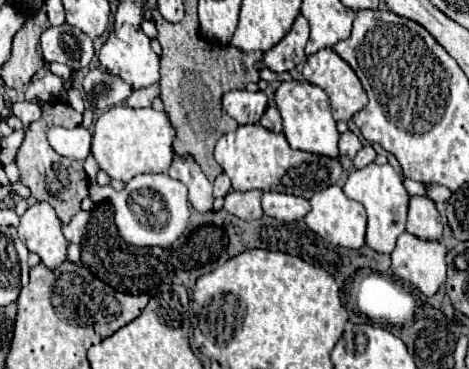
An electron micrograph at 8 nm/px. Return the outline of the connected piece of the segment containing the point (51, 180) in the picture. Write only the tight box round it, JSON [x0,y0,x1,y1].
[17,100,89,224]

